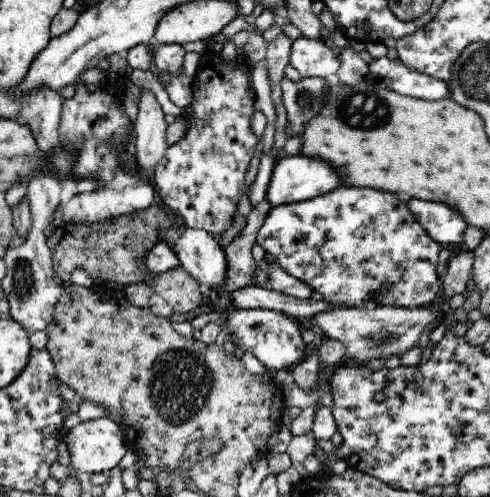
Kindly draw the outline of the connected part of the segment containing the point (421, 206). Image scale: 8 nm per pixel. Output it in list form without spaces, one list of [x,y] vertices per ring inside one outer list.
[[[410,198],[408,200],[408,208],[413,217],[421,224],[428,233],[428,236],[440,244],[460,244],[464,236],[464,230],[468,223],[457,209],[450,205],[430,200],[418,200],[418,198]]]

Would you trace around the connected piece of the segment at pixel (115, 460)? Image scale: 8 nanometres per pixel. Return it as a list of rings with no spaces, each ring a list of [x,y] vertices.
[[[109,417],[87,420],[76,424],[68,432],[65,442],[70,452],[72,466],[76,470],[90,473],[107,473],[108,470],[118,467],[128,448],[121,427]]]

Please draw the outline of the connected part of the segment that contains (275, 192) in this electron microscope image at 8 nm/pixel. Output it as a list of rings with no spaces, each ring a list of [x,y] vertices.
[[[287,156],[274,164],[271,182],[267,190],[266,199],[272,206],[291,204],[304,200],[314,199],[316,196],[333,192],[338,188],[345,187],[342,178],[338,176],[336,168],[324,160],[316,160],[306,156]]]

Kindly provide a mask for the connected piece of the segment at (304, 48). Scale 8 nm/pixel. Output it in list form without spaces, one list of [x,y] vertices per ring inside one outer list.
[[[302,36],[293,40],[289,63],[299,71],[301,77],[325,79],[334,79],[341,64],[333,45]]]

